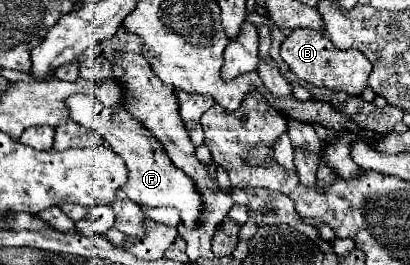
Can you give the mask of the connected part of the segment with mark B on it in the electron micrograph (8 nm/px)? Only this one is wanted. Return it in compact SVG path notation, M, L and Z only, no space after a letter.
M295 29L281 45L281 57L289 65L289 69L307 83L313 83L317 87L327 87L333 91L345 91L349 95L361 95L367 87L367 77L371 73L371 61L359 51L349 49L341 51L333 47L329 37L325 33L315 33L313 29Z

